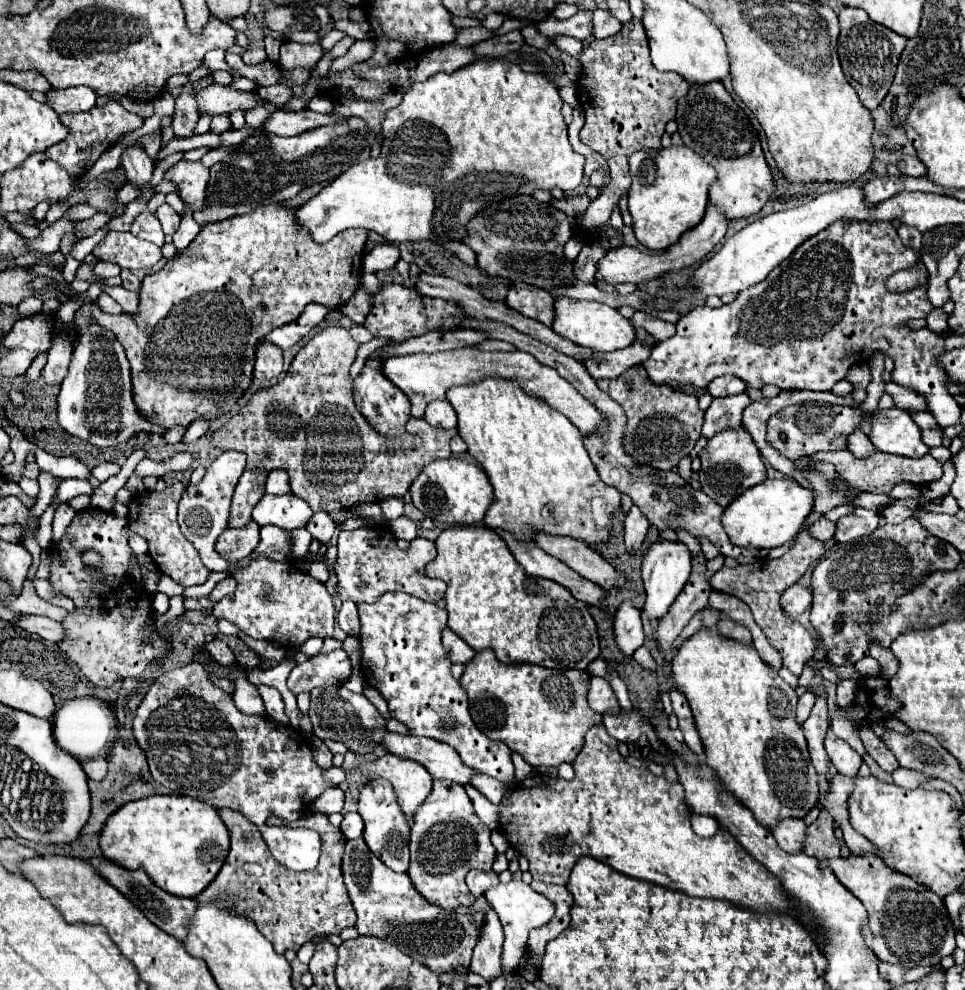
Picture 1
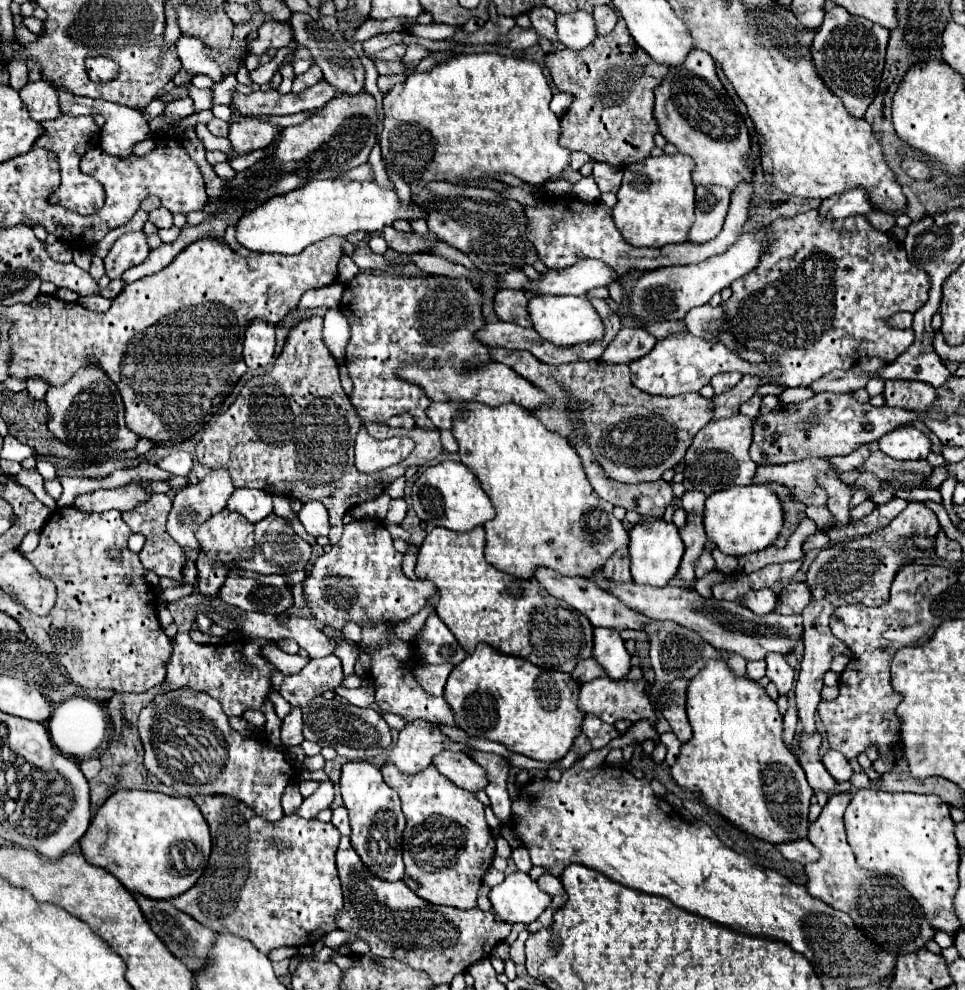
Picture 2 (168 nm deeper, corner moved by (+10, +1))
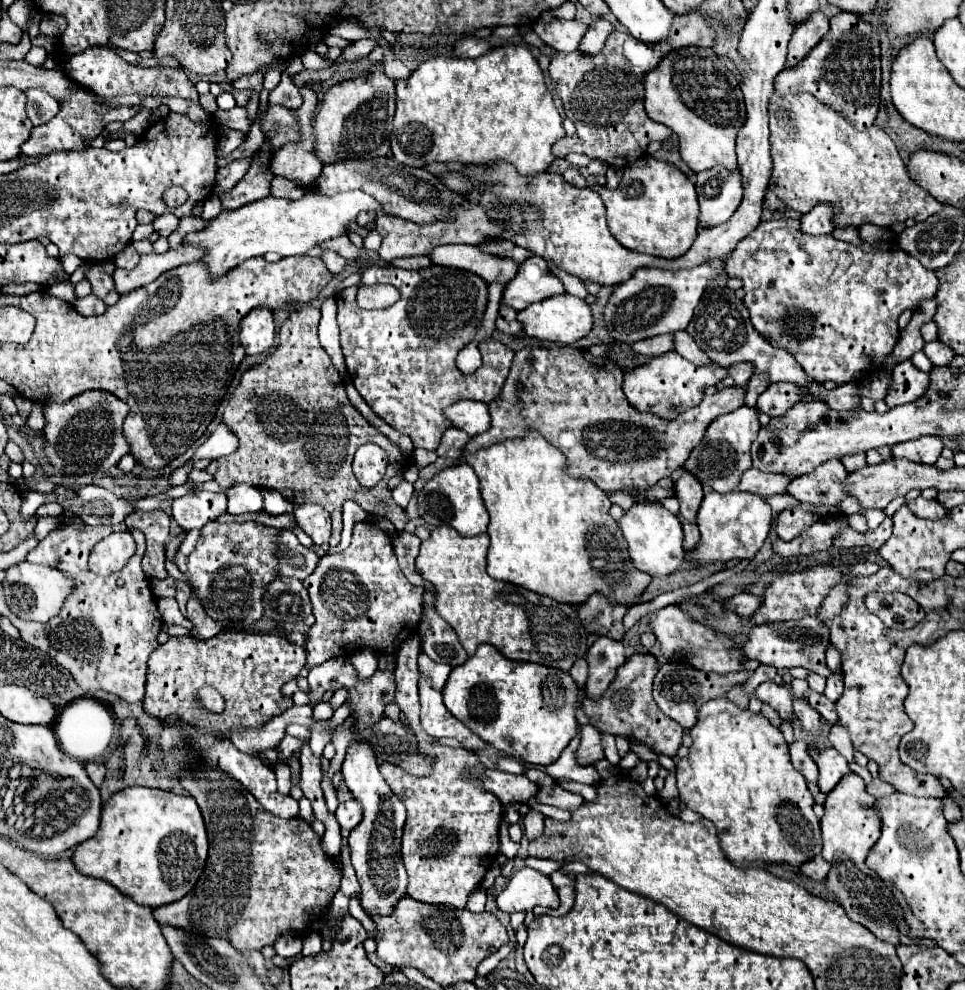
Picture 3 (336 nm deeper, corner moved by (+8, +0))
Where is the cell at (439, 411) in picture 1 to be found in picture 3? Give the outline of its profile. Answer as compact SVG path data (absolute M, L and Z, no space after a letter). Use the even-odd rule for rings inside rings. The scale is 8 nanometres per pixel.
M458 401L446 409L446 417L454 427L466 431L470 437L490 429L488 405L480 401Z

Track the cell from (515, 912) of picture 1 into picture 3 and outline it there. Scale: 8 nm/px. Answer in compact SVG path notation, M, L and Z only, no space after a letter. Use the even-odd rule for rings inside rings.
M524 867L516 871L496 901L498 901L498 909L506 913L532 911L536 905L550 909L556 909L560 905L558 893L550 883L550 877L542 875L532 867Z

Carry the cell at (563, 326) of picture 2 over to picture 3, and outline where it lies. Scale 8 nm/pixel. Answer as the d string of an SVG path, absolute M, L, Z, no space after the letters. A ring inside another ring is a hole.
M562 293L558 297L548 297L546 301L528 305L524 311L518 313L518 321L522 323L528 337L546 341L546 343L562 343L562 345L570 345L582 339L592 329L592 313L590 313L588 303L568 293Z

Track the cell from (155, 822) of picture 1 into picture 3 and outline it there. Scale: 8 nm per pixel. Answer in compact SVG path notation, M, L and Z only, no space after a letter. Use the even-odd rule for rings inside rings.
M134 785L114 793L104 803L100 829L96 831L94 837L86 839L82 845L76 847L72 861L82 875L106 879L134 903L156 909L174 903L176 899L182 899L196 885L198 877L204 871L206 857L208 857L208 835L196 801L190 795L174 795L170 791Z

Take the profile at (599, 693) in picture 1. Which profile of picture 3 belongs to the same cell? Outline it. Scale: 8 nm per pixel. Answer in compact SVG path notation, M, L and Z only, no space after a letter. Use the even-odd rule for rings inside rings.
M636 653L632 657L626 659L624 665L618 667L618 673L614 677L614 681L610 683L610 687L606 689L606 693L602 695L602 699L598 701L590 701L588 697L584 699L584 711L590 717L590 723L598 729L602 729L604 733L610 735L624 735L630 741L640 741L644 745L648 745L654 753L666 755L666 753L678 753L680 745L682 745L682 735L684 729L670 721L670 717L666 717L652 699L652 681L658 673L658 661L654 655L650 653Z

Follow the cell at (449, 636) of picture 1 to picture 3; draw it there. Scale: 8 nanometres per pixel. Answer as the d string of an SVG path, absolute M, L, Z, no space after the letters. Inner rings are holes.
M424 607L424 617L418 629L424 635L424 653L434 663L458 667L468 659L456 637L456 631L436 613L434 607Z

